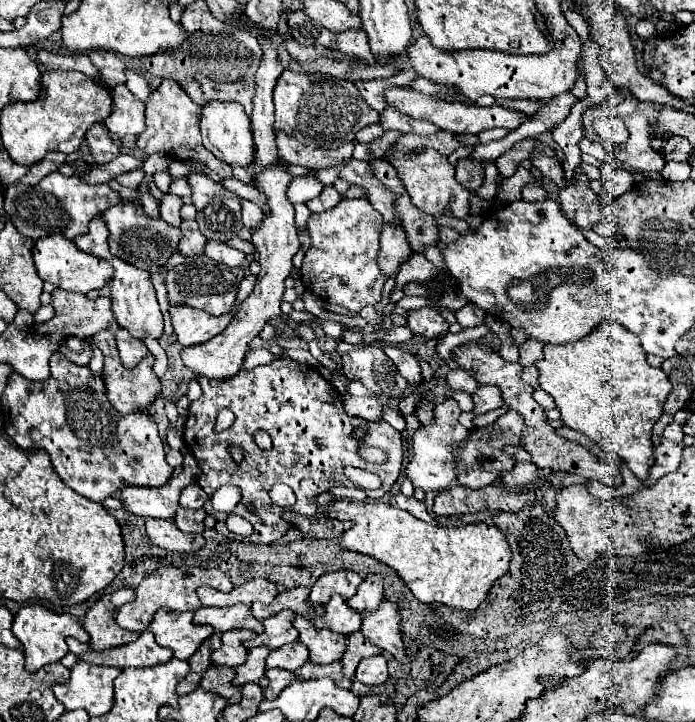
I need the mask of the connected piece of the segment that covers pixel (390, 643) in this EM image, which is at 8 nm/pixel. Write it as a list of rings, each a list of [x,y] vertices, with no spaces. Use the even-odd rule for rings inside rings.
[[[384,599],[376,611],[362,613],[362,633],[368,641],[386,653],[390,653],[396,661],[406,661],[404,645],[402,645],[402,617],[398,613],[398,605]]]

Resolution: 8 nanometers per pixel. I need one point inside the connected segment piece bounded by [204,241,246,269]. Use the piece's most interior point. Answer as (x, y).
(219, 252)

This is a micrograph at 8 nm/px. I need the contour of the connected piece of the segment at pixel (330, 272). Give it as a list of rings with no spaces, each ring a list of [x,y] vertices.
[[[342,199],[330,211],[312,213],[306,225],[312,245],[300,267],[302,285],[322,301],[332,301],[348,311],[360,311],[364,305],[378,303],[386,283],[386,275],[378,267],[380,229],[382,215],[368,199]]]

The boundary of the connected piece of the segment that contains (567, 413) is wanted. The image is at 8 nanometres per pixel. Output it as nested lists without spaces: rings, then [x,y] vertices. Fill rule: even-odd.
[[[602,321],[596,325],[592,333],[582,337],[580,341],[574,343],[564,343],[564,345],[544,345],[544,357],[534,363],[538,373],[540,373],[540,387],[552,395],[556,401],[556,407],[562,413],[564,425],[570,429],[576,429],[590,437],[594,443],[598,443],[602,449],[620,455],[630,471],[638,479],[648,477],[648,467],[654,463],[652,459],[652,427],[662,415],[662,405],[672,391],[672,383],[668,381],[666,373],[658,367],[650,367],[646,361],[646,353],[624,325],[614,323],[614,321]]]

